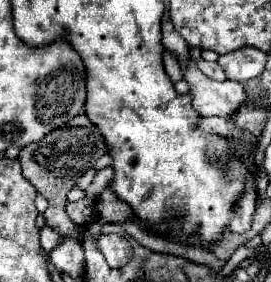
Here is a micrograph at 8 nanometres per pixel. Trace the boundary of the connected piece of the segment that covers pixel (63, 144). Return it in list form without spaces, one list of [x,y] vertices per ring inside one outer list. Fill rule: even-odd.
[[[77,115],[73,117],[67,125],[51,131],[43,141],[27,145],[21,149],[19,155],[19,163],[23,167],[23,177],[37,189],[37,193],[41,193],[47,201],[49,207],[43,213],[47,219],[47,225],[51,229],[55,229],[57,233],[69,237],[69,235],[77,235],[79,227],[67,217],[65,205],[67,205],[67,193],[75,187],[77,179],[89,169],[93,167],[93,163],[103,157],[107,153],[107,145],[103,141],[103,135],[99,133],[99,129],[87,119],[87,115]]]

